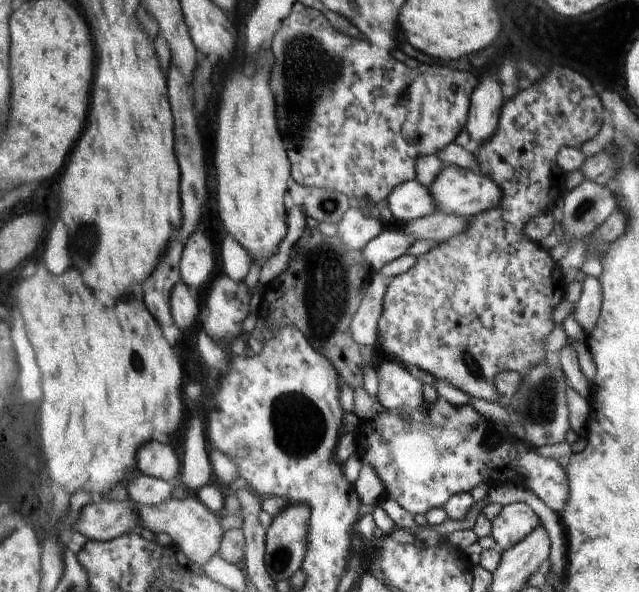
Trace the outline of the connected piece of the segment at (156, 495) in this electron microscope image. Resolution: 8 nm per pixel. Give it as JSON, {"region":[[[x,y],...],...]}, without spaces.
{"region":[[[136,476],[130,480],[128,484],[128,494],[139,505],[154,506],[165,503],[171,496],[173,484],[168,481],[158,480],[158,478],[150,478],[150,476]]]}

